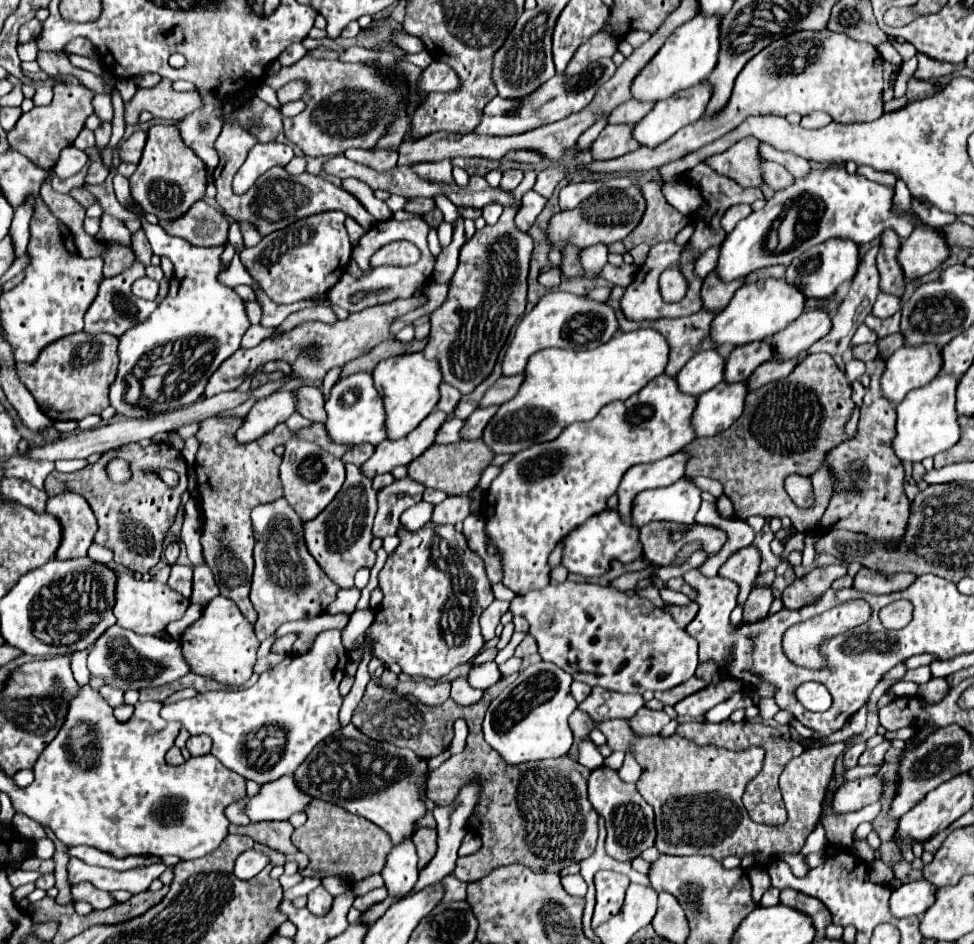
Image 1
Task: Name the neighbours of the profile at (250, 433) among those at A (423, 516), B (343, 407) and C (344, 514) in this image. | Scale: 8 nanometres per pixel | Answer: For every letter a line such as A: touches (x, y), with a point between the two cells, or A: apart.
A: apart
B: apart
C: apart

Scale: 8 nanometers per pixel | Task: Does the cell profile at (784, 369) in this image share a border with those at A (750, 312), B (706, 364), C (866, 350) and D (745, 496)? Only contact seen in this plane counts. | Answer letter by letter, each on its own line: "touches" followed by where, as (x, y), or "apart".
A: apart
B: apart
C: apart
D: touches (776, 379)

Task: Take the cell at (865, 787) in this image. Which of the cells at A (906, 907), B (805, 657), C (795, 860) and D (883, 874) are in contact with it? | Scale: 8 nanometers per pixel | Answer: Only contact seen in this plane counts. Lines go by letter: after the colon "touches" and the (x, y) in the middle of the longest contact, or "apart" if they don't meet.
A: apart
B: apart
C: apart
D: apart

